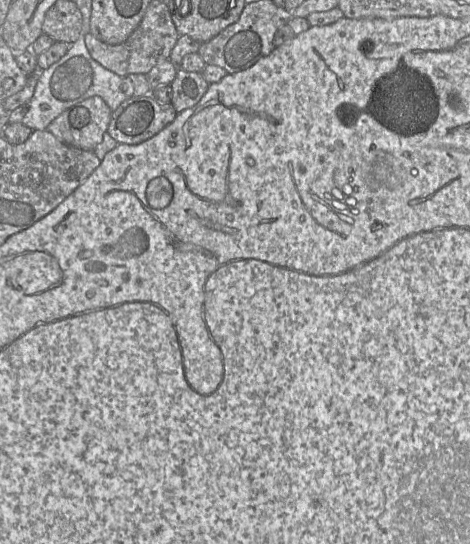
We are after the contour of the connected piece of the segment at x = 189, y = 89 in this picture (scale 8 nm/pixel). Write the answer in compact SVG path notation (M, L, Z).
M178 68L170 84L172 87L171 103L176 112L180 113L195 106L207 92L209 85L202 73Z

